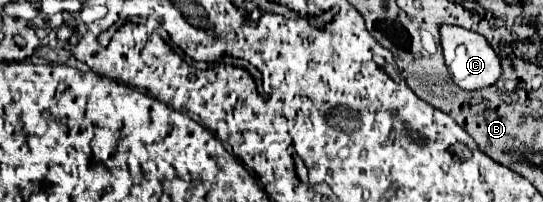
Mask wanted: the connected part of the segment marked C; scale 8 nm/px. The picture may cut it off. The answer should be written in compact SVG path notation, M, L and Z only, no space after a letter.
M442 26L440 36L442 36L444 60L446 60L446 66L449 68L453 82L456 82L456 86L460 86L462 90L480 90L484 86L496 84L496 80L500 78L500 58L490 48L490 44L486 42L484 36L464 30L460 26Z

